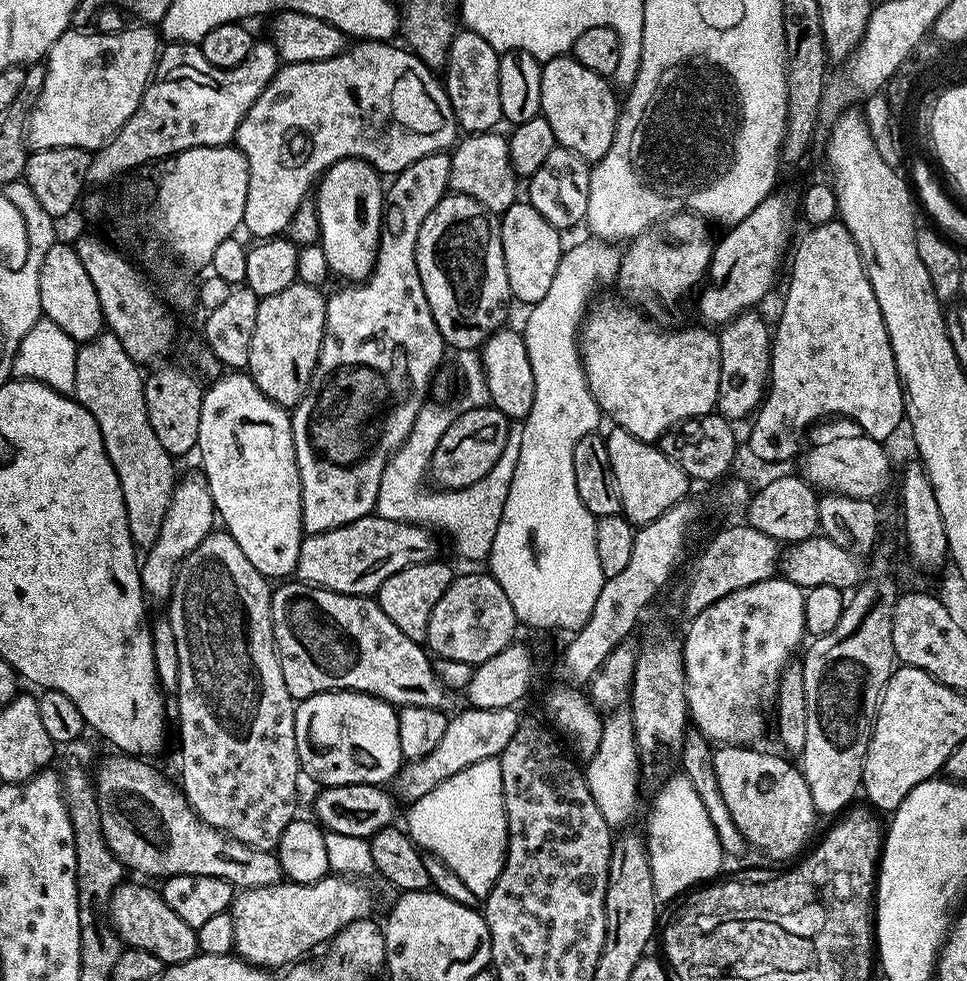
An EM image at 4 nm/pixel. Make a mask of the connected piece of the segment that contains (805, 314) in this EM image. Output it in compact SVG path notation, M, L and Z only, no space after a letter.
M834 219L809 227L807 231L796 253L795 248L791 253L792 277L784 292L780 321L774 324L770 387L751 421L752 433L748 436L753 458L764 464L776 464L779 460L790 459L796 451L799 453L800 435L819 416L845 416L860 427L857 429L863 435L881 442L894 435L896 427L906 420L904 392L900 388L886 322L850 230L846 230L839 219Z

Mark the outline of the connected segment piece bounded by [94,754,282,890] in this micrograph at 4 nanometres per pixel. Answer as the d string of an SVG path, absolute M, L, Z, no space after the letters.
M112 754L99 761L94 772L102 834L125 869L144 876L209 876L230 882L233 889L279 884L280 860L275 851L263 852L225 836L196 817L196 811L175 783L172 784L147 759L132 754Z

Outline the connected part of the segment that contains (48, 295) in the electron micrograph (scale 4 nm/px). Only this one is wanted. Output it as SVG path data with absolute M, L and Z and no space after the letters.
M71 243L52 244L50 250L46 250L46 258L42 258L40 310L47 319L62 326L62 330L66 330L66 334L70 334L70 338L77 342L92 340L105 331L102 306L98 306L98 294L90 282L90 274L86 274L82 262L78 262L78 254Z

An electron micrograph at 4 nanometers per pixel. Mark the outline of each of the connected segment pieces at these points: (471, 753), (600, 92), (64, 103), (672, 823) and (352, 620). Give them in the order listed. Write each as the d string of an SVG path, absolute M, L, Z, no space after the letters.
M468 706L465 709L465 712L458 713L456 717L453 715L449 719L446 734L442 734L441 741L438 742L438 746L434 746L434 750L430 750L430 754L417 760L407 761L396 773L394 792L401 801L404 799L405 802L411 802L422 798L430 794L430 790L442 786L446 778L454 778L454 774L478 762L499 758L502 750L506 750L507 744L510 743L510 738L514 738L514 730L518 730L518 726L522 723L522 715L520 716L519 712L521 709L516 706L510 708Z
M571 55L555 56L552 60L543 61L542 102L540 115L550 122L554 130L557 145L589 162L600 160L610 150L616 133L616 119L620 117L621 105L618 96L612 93L607 79L594 70L586 70Z
M136 27L140 28L124 28L121 32L69 30L60 35L47 54L44 85L39 86L39 96L28 116L29 149L99 150L138 110L154 76L158 43L157 33L151 27Z
M669 775L659 788L660 793L648 816L646 843L656 899L664 902L687 893L701 882L719 877L720 867L726 861L726 853L714 834L714 826L710 826L710 816L706 814L706 806L702 806L702 798L698 798L698 790L694 790L687 776Z
M319 588L316 600L352 632L352 636L360 644L362 660L358 668L354 668L348 676L342 676L340 680L326 680L326 676L322 676L314 666L306 666L304 650L290 650L290 630L286 626L284 616L272 616L272 629L276 639L276 653L282 666L282 678L286 678L286 690L290 690L293 700L299 702L316 696L319 692L347 690L376 696L393 706L447 709L450 696L435 674L429 653L417 641L406 638L406 634L402 634L402 630L398 630L398 626L394 626L394 622L386 618L386 614L382 614L373 597L338 594L334 590Z

